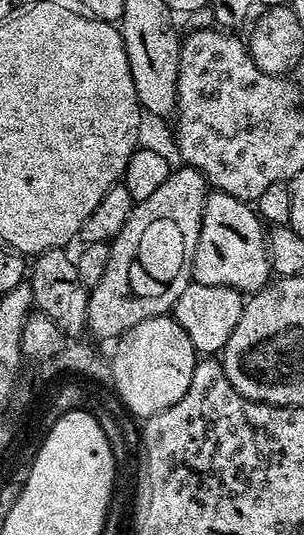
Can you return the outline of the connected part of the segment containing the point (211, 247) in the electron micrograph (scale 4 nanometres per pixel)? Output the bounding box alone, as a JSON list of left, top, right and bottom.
[191,190,271,293]

